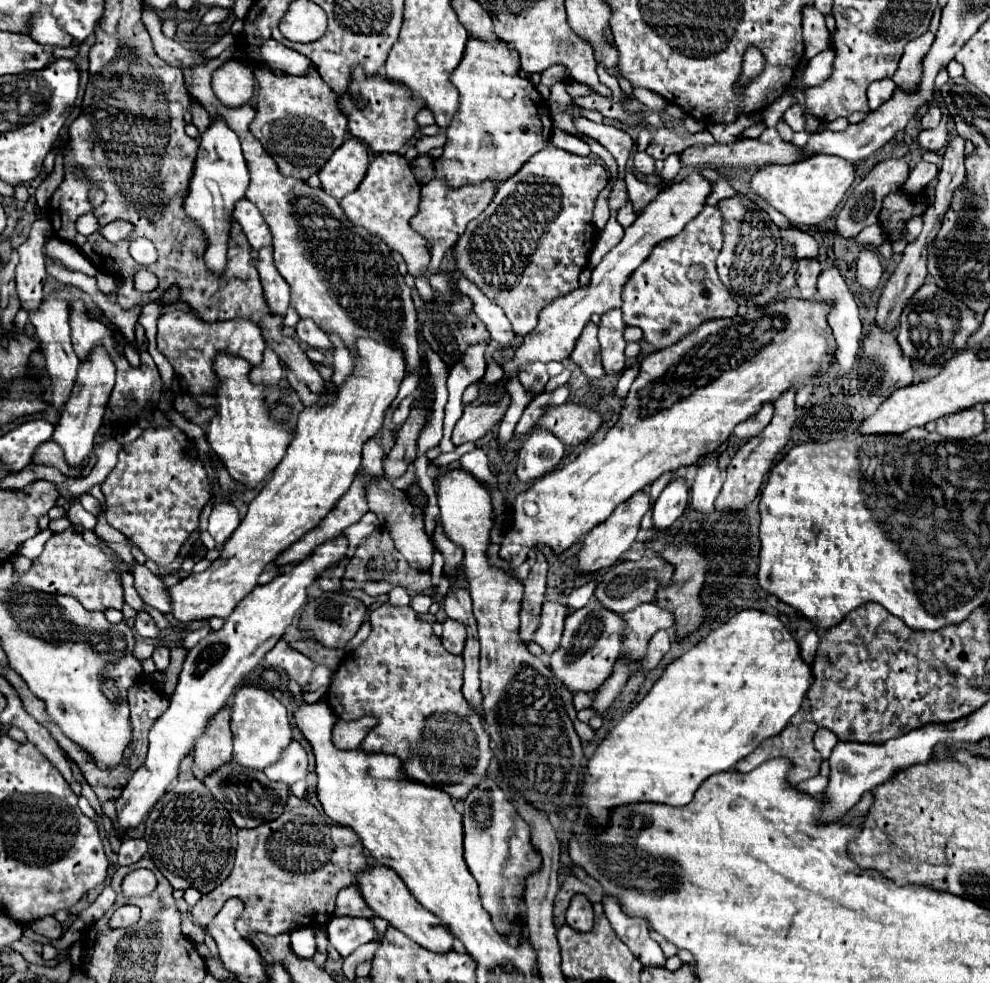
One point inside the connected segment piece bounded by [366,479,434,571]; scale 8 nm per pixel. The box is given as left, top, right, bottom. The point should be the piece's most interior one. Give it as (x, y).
(404, 521)

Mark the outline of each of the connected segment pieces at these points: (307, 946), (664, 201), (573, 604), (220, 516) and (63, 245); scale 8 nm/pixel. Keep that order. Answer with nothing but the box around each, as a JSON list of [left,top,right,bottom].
[[290,929,316,957],[508,173,712,369],[566,581,596,613],[208,503,240,547],[46,239,98,277]]

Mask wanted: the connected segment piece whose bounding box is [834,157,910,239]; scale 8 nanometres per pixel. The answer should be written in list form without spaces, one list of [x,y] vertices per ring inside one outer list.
[[[884,159],[878,165],[874,165],[874,169],[852,189],[848,201],[842,203],[842,209],[836,215],[836,223],[834,223],[834,235],[842,237],[842,239],[852,239],[856,237],[864,227],[878,223],[878,213],[880,213],[880,205],[884,201],[884,197],[896,189],[902,189],[902,185],[906,183],[910,173],[910,165],[904,159]]]

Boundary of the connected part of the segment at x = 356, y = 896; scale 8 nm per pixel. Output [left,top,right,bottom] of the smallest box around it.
[334,885,376,919]

